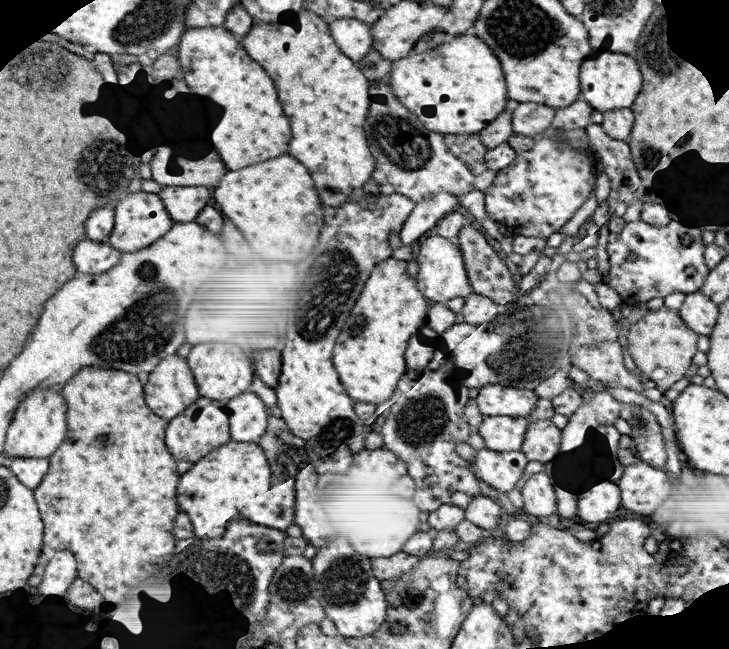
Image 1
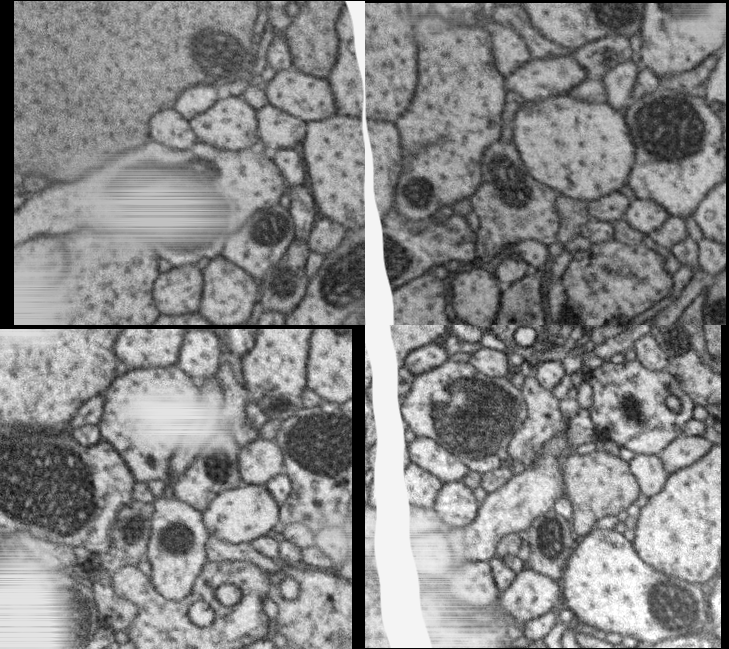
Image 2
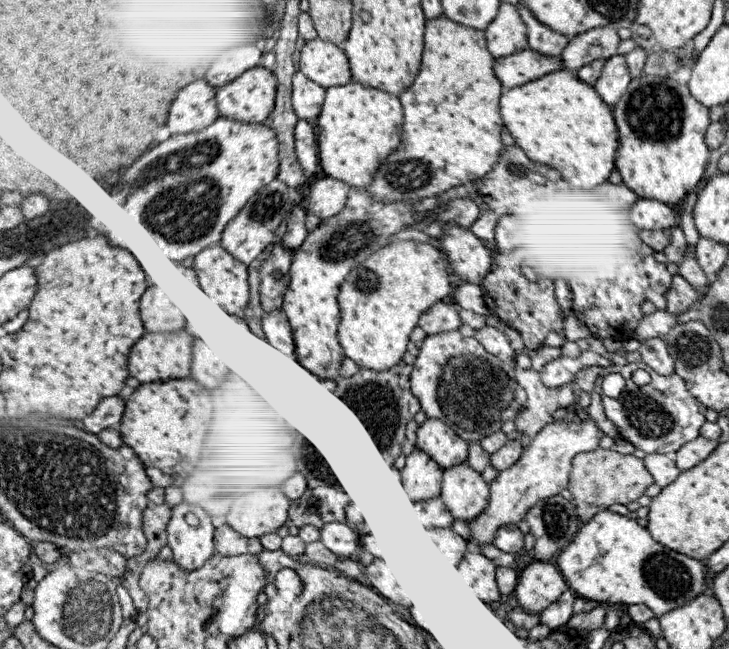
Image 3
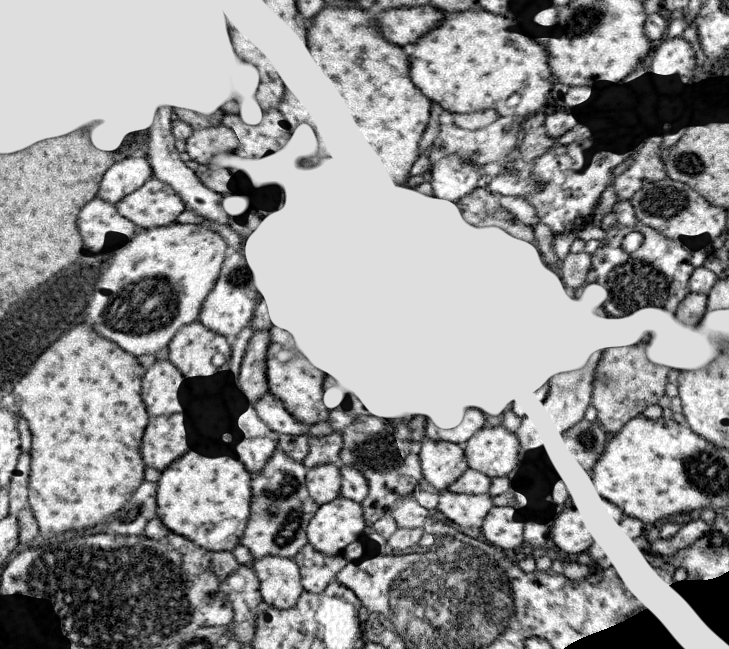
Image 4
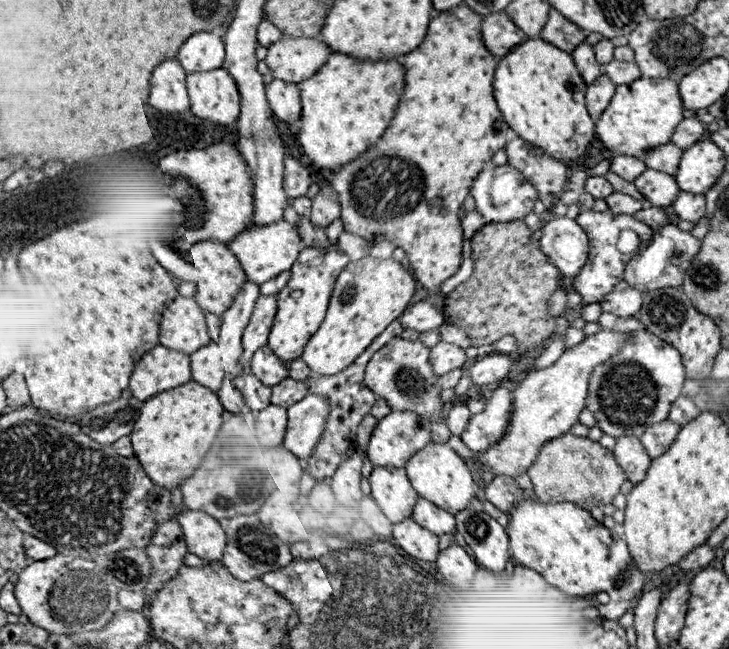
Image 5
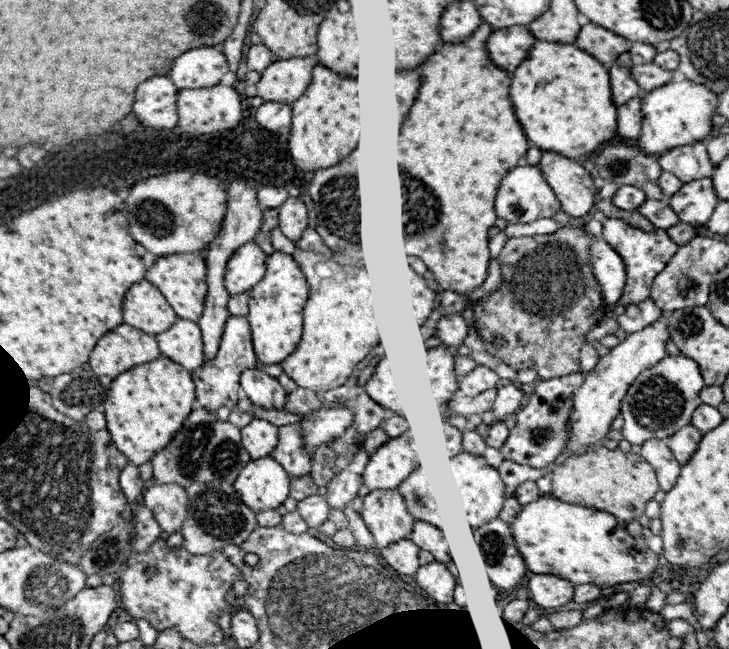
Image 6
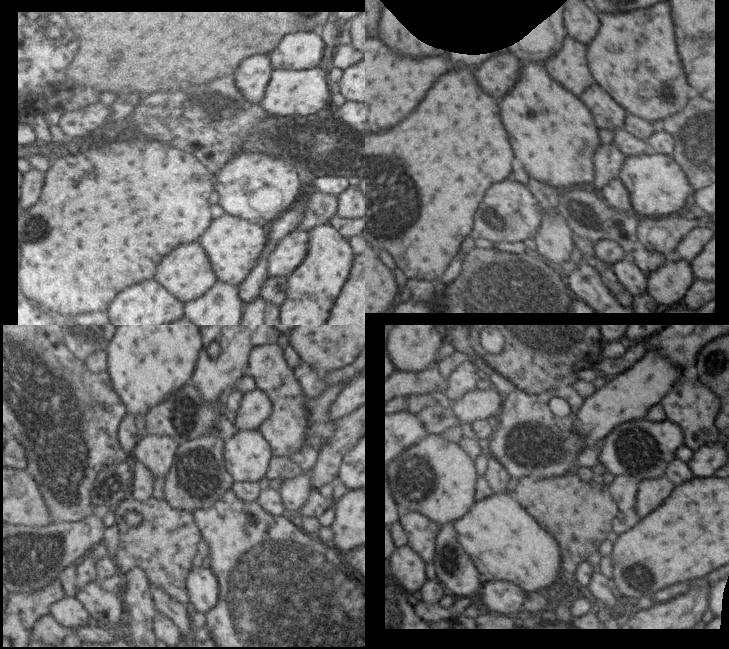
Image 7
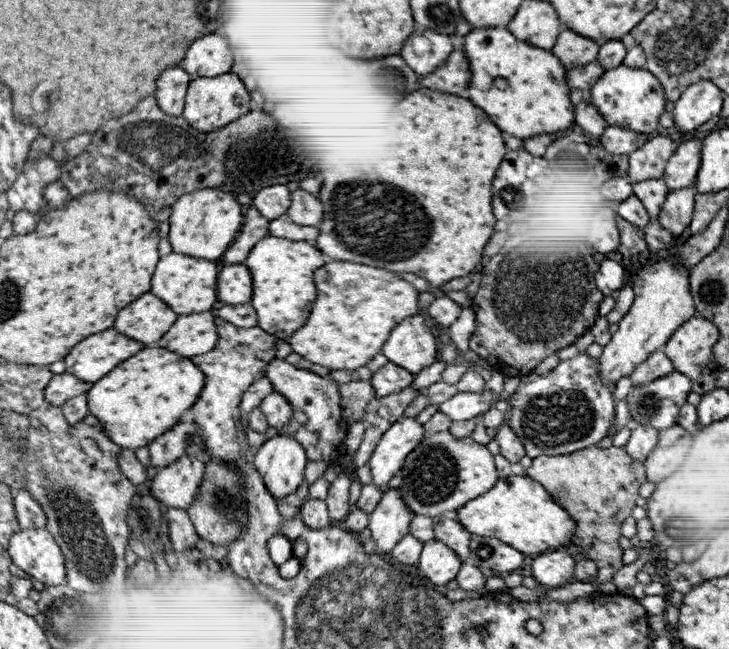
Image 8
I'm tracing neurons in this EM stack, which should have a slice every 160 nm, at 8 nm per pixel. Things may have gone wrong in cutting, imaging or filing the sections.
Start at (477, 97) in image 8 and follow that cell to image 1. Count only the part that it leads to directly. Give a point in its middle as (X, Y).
(458, 87)

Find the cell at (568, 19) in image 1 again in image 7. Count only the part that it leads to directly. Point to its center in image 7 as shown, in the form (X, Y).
(655, 183)

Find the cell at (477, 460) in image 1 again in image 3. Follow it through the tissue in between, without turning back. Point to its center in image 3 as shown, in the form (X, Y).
(436, 514)

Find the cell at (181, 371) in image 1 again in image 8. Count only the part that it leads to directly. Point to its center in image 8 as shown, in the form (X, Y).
(147, 319)

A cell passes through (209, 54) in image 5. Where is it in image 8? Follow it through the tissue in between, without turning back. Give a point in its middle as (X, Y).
(212, 56)

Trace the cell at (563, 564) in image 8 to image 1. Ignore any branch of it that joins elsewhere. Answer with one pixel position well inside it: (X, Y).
(645, 488)

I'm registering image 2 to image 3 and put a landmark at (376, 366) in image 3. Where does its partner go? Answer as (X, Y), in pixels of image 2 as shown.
(333, 397)

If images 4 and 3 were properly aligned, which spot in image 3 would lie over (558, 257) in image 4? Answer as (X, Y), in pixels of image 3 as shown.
(586, 348)

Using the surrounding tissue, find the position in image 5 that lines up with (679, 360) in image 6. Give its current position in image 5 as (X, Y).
(658, 345)

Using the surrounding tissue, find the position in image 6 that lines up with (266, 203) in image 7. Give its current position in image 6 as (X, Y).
(203, 232)

